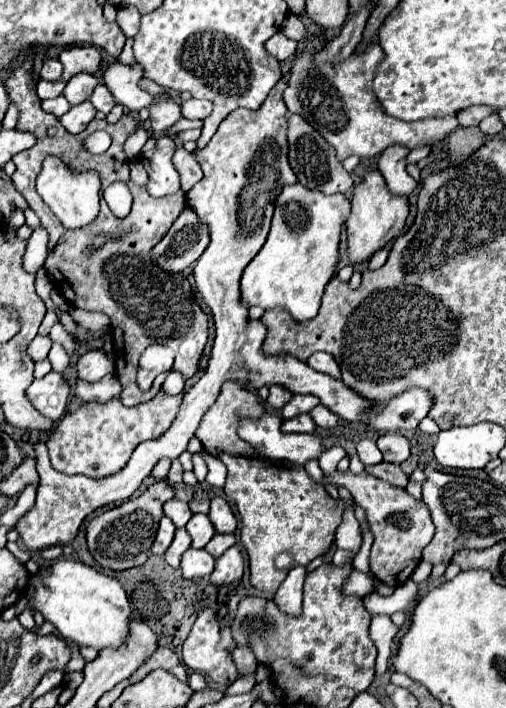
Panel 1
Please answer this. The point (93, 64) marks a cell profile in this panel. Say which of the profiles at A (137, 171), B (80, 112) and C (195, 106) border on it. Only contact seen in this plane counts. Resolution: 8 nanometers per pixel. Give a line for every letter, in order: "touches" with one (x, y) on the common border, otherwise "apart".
A: apart
B: apart
C: apart

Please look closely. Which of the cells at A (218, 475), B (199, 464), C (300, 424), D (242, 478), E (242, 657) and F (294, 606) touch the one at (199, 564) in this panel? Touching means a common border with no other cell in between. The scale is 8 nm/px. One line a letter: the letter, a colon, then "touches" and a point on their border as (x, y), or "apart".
A: apart
B: apart
C: apart
D: apart
E: apart
F: apart

